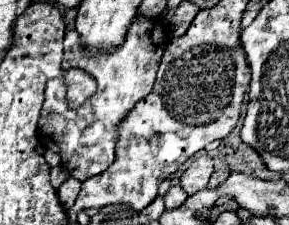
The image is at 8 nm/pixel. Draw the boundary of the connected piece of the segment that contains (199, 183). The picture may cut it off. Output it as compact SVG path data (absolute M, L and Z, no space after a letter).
M202 155L198 159L194 159L190 163L190 167L182 173L180 177L180 187L188 193L188 195L194 195L198 193L200 189L204 189L208 185L208 179L214 171L214 163L212 163L212 157L210 155Z

